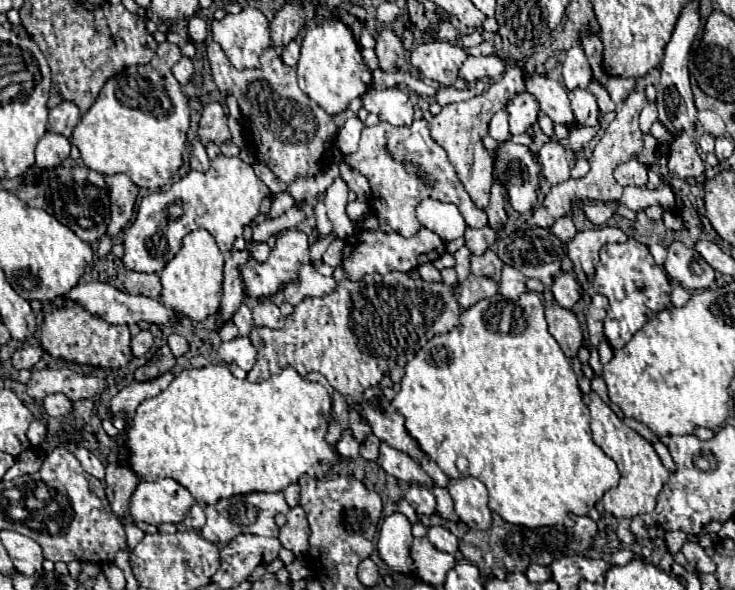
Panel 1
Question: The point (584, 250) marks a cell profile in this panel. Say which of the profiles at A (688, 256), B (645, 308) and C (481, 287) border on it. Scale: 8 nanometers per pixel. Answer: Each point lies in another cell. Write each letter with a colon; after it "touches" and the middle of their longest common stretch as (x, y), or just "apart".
A: apart
B: touches (600, 251)
C: apart

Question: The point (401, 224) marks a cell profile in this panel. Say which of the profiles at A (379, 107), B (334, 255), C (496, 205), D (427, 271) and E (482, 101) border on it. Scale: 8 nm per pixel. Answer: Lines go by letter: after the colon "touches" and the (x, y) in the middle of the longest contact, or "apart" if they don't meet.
A: touches (397, 125)
B: apart
C: touches (487, 216)
D: apart
E: touches (454, 169)

